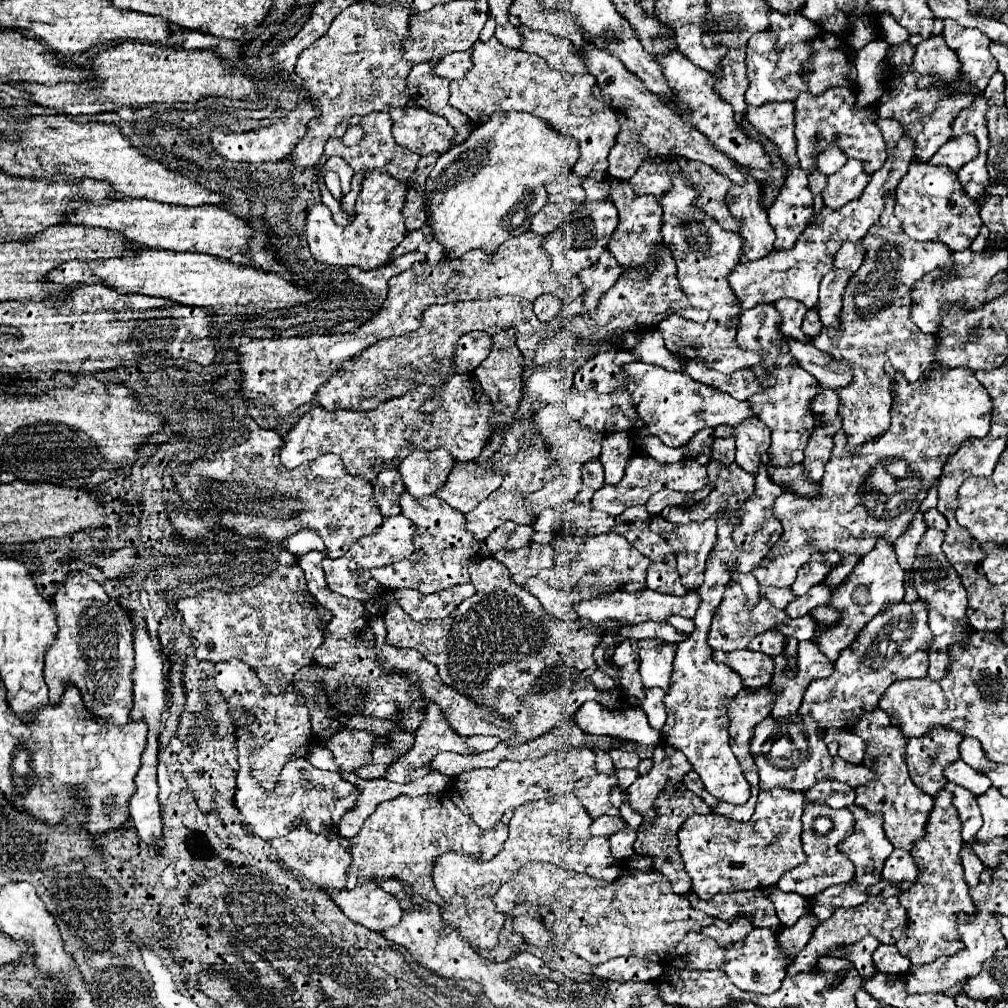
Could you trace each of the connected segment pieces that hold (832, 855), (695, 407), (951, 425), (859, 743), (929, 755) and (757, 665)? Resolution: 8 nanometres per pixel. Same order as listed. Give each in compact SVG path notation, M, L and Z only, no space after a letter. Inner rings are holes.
M806 802L804 814L802 814L802 846L806 850L808 860L802 866L796 866L788 874L784 874L784 878L780 878L776 888L784 892L796 892L802 898L812 900L816 894L820 894L828 886L850 882L854 878L854 866L844 854L840 854L838 842L848 838L848 834L852 834L854 824L856 822L846 808L834 810L828 804Z
M632 362L626 366L626 376L630 378L626 390L632 396L632 404L636 404L636 412L640 414L640 424L642 424L630 430L630 438L636 450L640 452L644 452L642 438L646 436L656 436L670 448L680 448L684 446L684 442L688 442L688 438L692 438L696 432L704 428L728 424L730 418L746 420L750 416L756 416L748 402L740 402L730 394L714 390L708 384L696 382L688 374L668 372L662 366Z
M932 364L920 380L912 384L902 372L896 372L893 382L897 386L896 396L892 402L892 424L886 434L902 432L906 436L872 438L864 442L856 454L848 454L844 432L834 436L834 450L820 482L820 496L798 498L796 494L784 492L774 502L772 512L780 520L784 532L780 542L772 546L768 558L764 558L754 572L760 586L792 586L796 570L808 562L814 552L834 550L842 558L848 554L864 556L880 536L888 542L896 542L906 532L908 522L918 512L930 486L940 478L944 460L960 448L960 442L966 442L968 438L984 438L988 434L992 398L970 370ZM886 446L904 446L904 450L896 452L894 458L886 458ZM904 466L916 468L916 474L896 480L886 470ZM884 480L892 480L890 486L884 486Z
M848 730L848 746L840 746L838 756L842 756L846 762L862 764L862 760L864 760L864 740L858 734L852 734Z
M944 726L932 728L922 738L910 738L906 744L910 778L930 796L936 796L944 786L944 766L948 762L956 762L960 758L958 746L962 742L962 734L952 732Z
M752 650L714 652L714 660L736 670L736 674L740 674L746 688L760 688L770 684L774 676L774 659L775 657Z

